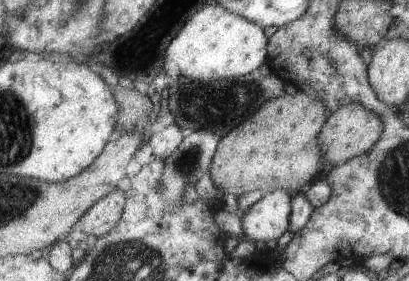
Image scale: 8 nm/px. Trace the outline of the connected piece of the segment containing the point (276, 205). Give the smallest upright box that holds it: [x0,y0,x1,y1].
[243,190,293,240]

